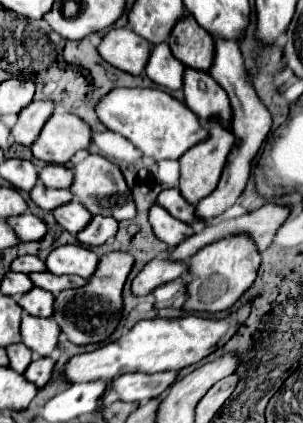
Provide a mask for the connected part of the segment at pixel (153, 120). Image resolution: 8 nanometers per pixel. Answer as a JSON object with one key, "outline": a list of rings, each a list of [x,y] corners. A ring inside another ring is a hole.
{"outline":[[[114,88],[112,94],[106,94],[98,106],[96,106],[96,114],[98,118],[106,124],[108,130],[122,134],[124,138],[128,138],[144,156],[154,156],[156,160],[178,160],[186,150],[190,150],[192,146],[196,146],[198,142],[204,142],[208,138],[208,128],[204,124],[200,124],[198,116],[184,106],[180,100],[176,100],[174,96],[166,94],[164,90],[158,88]]]}

